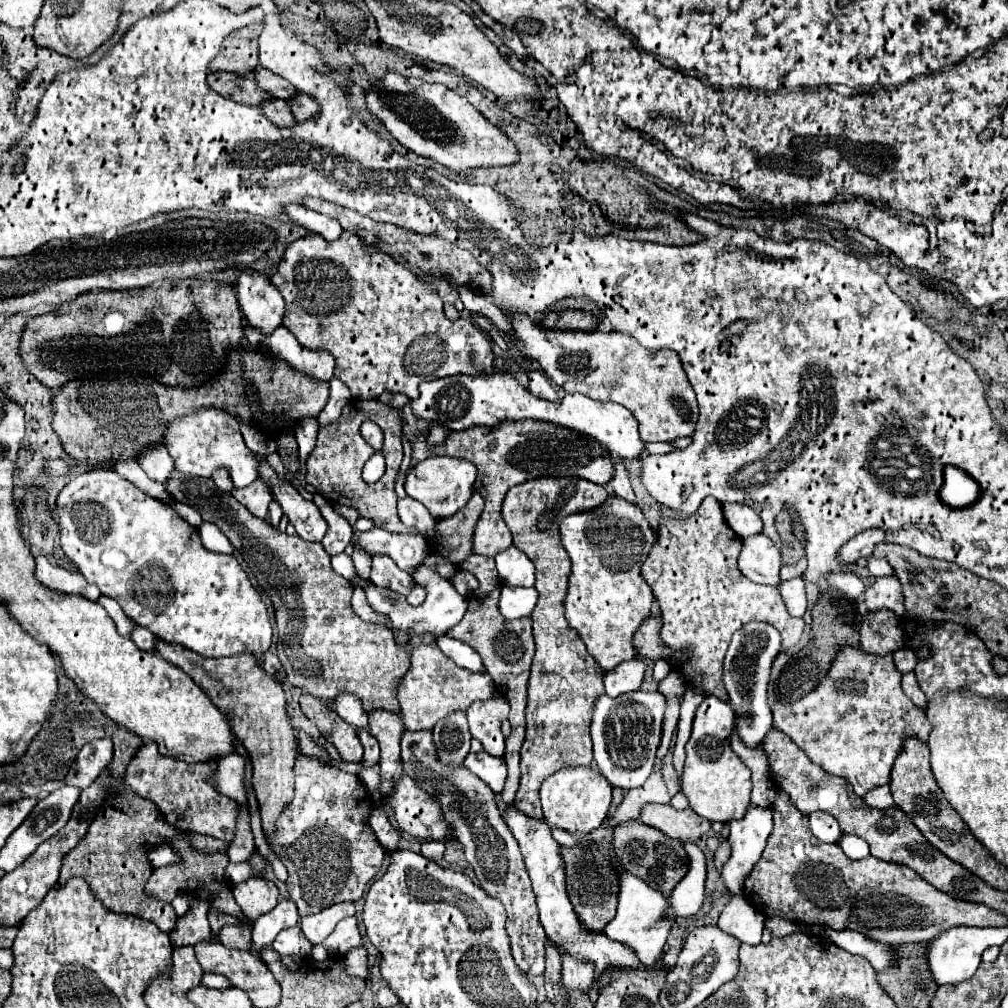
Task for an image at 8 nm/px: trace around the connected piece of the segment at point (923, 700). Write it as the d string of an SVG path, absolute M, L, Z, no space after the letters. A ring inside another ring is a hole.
M907 673L907 675L903 677L901 687L903 687L903 693L905 693L907 697L911 697L911 701L913 701L921 711L927 711L927 697L923 697L923 691L919 689L919 685L917 685L913 673Z

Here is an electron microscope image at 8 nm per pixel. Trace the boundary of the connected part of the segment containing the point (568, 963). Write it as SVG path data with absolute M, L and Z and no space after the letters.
M563 955L563 985L567 989L579 989L581 993L589 993L595 981L595 967L575 961Z

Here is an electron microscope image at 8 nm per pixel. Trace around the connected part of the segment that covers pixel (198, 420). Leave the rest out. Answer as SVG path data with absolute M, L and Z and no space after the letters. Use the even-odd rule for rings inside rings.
M199 409L197 413L179 417L167 425L163 441L169 455L175 459L175 467L181 473L195 477L211 477L215 471L225 469L234 487L245 487L259 477L261 457L245 445L237 419L225 411Z

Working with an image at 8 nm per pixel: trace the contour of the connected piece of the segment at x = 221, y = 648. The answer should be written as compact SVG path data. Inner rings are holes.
M89 471L83 475L73 477L63 491L59 493L57 499L57 515L55 521L59 523L61 529L61 549L67 555L69 561L73 561L79 569L79 573L89 581L99 585L101 593L115 599L121 609L125 611L125 615L129 619L133 619L137 625L147 627L155 637L167 641L167 643L177 643L183 645L195 653L199 653L201 657L229 657L229 655L239 655L239 653L251 653L251 655L263 655L269 647L271 647L271 639L273 639L273 627L269 621L269 613L267 613L267 605L261 599L261 593L251 585L247 573L243 571L243 567L237 563L237 559L233 555L223 555L223 553L213 553L207 551L201 543L199 531L195 527L191 527L187 521L183 521L169 503L159 501L151 495L147 495L145 491L141 491L137 485L133 485L131 481L127 481L125 477L121 477L117 471Z

